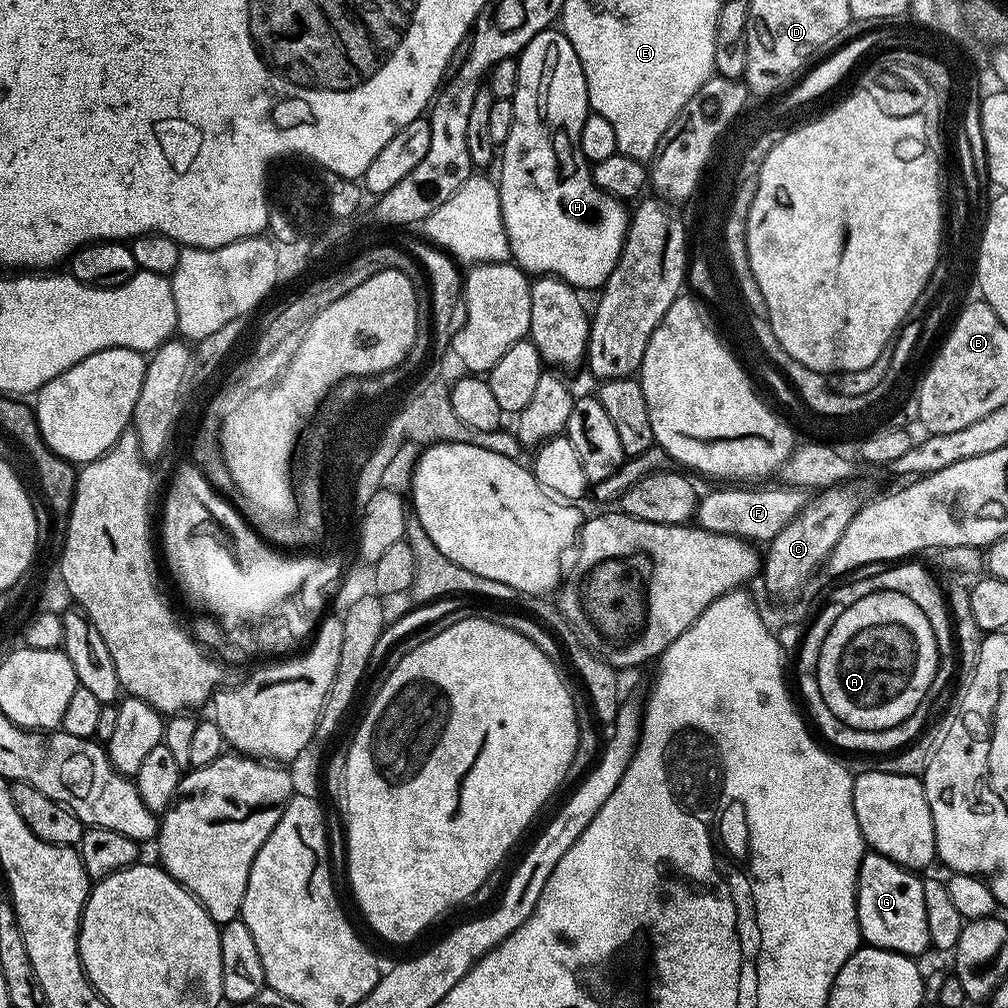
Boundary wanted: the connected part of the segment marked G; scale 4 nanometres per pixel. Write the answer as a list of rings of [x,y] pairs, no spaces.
[[[865,851],[856,883],[856,913],[860,927],[860,939],[865,945],[874,948],[885,948],[901,956],[920,958],[924,951],[929,951],[930,934],[926,930],[926,902],[922,899],[922,883],[908,884],[909,869],[896,864],[882,854]]]

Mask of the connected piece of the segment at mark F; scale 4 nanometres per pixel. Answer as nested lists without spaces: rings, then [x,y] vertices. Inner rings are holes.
[[[716,486],[713,492],[699,497],[695,523],[714,534],[737,536],[749,542],[769,542],[787,523],[803,510],[806,496],[799,487],[779,486]]]

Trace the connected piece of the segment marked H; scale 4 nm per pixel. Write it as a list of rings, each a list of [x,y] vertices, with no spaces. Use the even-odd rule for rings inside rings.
[[[549,30],[539,32],[520,51],[516,65],[518,86],[511,98],[514,126],[510,126],[510,138],[506,138],[498,156],[500,205],[512,260],[529,274],[559,276],[577,290],[599,290],[622,254],[630,212],[625,201],[606,194],[592,181],[592,169],[580,149],[582,122],[590,115],[588,87],[580,59],[563,31]]]

